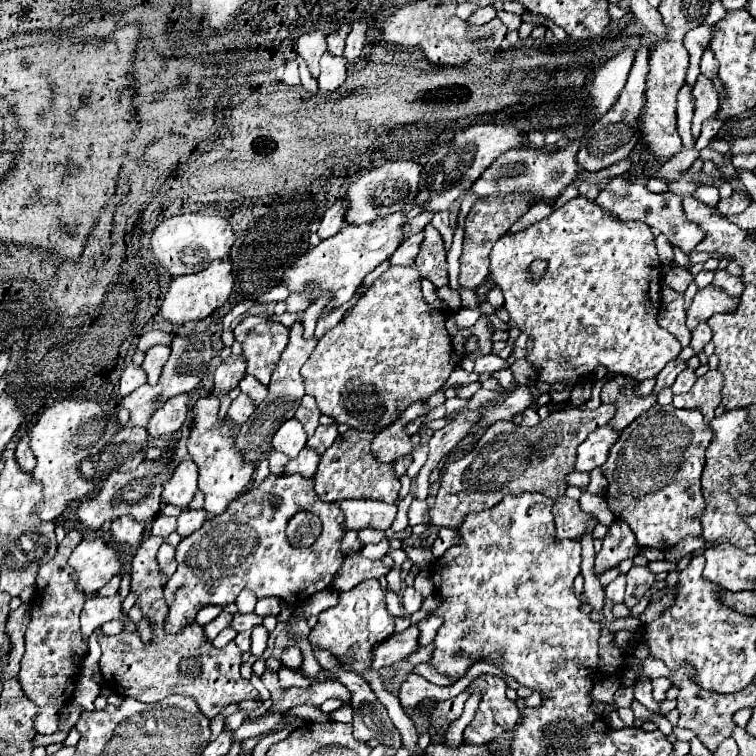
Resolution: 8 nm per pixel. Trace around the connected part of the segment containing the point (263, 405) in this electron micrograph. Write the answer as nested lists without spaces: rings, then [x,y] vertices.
[[[297,321],[293,327],[291,327],[291,339],[289,339],[289,345],[285,347],[275,371],[273,371],[273,377],[271,377],[271,383],[269,383],[269,395],[257,405],[255,413],[247,419],[247,423],[241,425],[237,437],[235,437],[235,447],[237,451],[243,455],[245,461],[257,465],[261,455],[271,451],[271,439],[273,439],[273,433],[277,433],[277,429],[295,415],[297,411],[297,401],[301,401],[301,397],[305,395],[303,391],[303,379],[299,375],[299,369],[303,367],[303,363],[309,359],[311,351],[315,349],[317,345],[317,339],[303,339],[303,325],[301,321]]]

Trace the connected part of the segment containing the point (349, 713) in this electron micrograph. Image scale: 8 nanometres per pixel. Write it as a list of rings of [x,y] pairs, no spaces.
[[[343,703],[339,709],[331,711],[329,717],[333,721],[341,721],[341,723],[351,723],[353,721],[353,709],[349,709],[349,703]]]

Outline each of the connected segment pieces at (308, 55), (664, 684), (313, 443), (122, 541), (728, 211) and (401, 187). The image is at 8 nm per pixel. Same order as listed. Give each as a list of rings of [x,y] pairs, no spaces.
[[[315,29],[315,31],[309,31],[309,33],[301,35],[297,39],[297,51],[307,61],[311,73],[317,77],[317,73],[319,73],[319,59],[327,51],[327,41],[325,41],[323,31]]]
[[[660,677],[652,680],[653,685],[653,697],[658,702],[666,700],[667,690],[673,686],[671,681],[666,677]]]
[[[319,425],[317,427],[317,431],[307,439],[307,447],[309,449],[313,449],[315,453],[319,453],[319,455],[323,455],[331,445],[333,445],[333,441],[337,439],[337,425]]]
[[[121,517],[111,523],[111,537],[121,549],[137,549],[143,539],[143,525],[131,517]]]
[[[733,191],[731,197],[717,203],[717,209],[723,215],[737,215],[737,213],[743,213],[747,207],[749,207],[749,197],[741,191]]]
[[[387,161],[385,165],[371,169],[369,173],[361,175],[355,183],[349,185],[345,199],[349,201],[345,223],[359,225],[359,223],[373,223],[379,217],[391,215],[393,211],[401,211],[405,203],[411,201],[411,197],[417,193],[419,179],[421,179],[423,167],[415,161]]]

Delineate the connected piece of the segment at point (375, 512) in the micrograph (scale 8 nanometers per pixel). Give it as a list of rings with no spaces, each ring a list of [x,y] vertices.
[[[347,499],[339,503],[339,509],[343,513],[343,527],[345,531],[359,531],[365,527],[373,529],[387,529],[391,527],[397,505],[389,505],[383,501],[373,501],[373,499]]]

